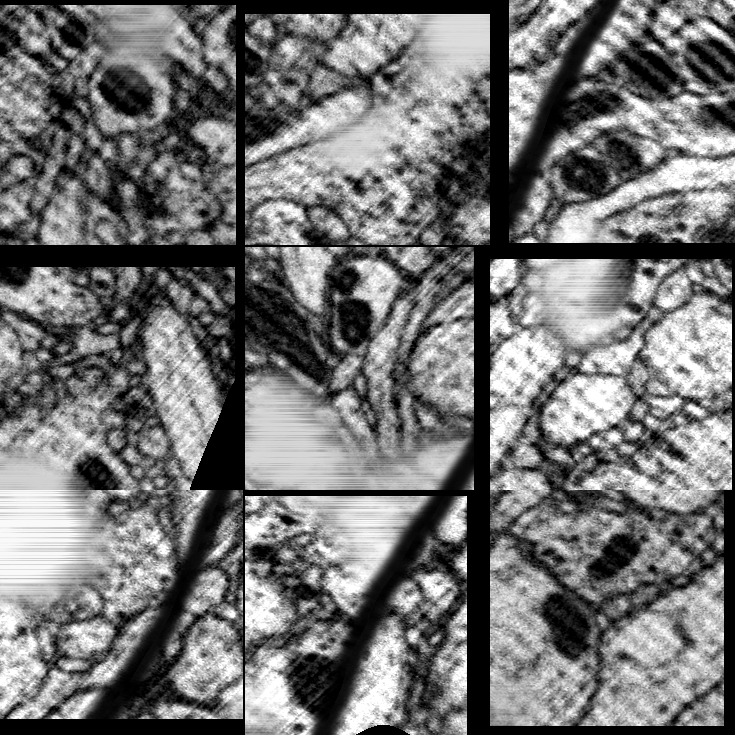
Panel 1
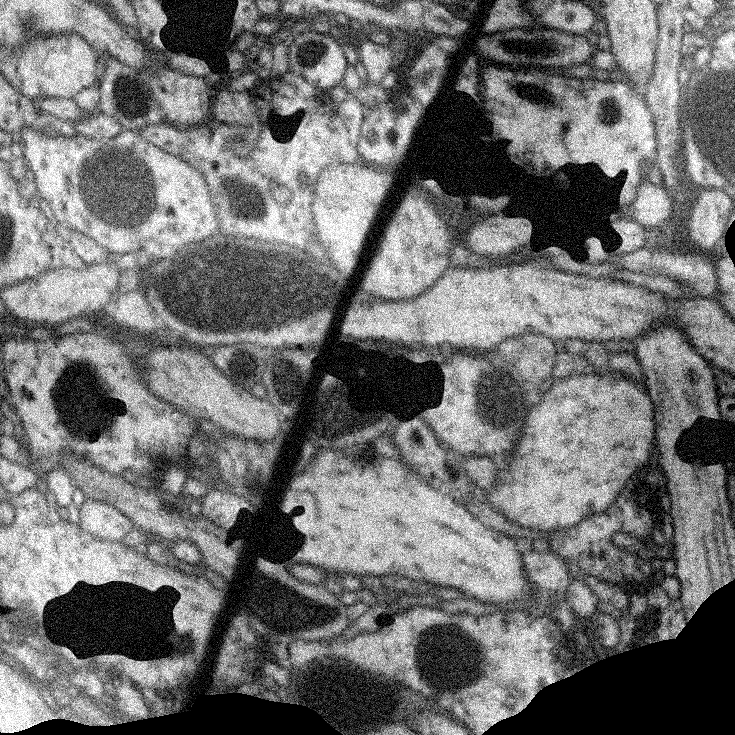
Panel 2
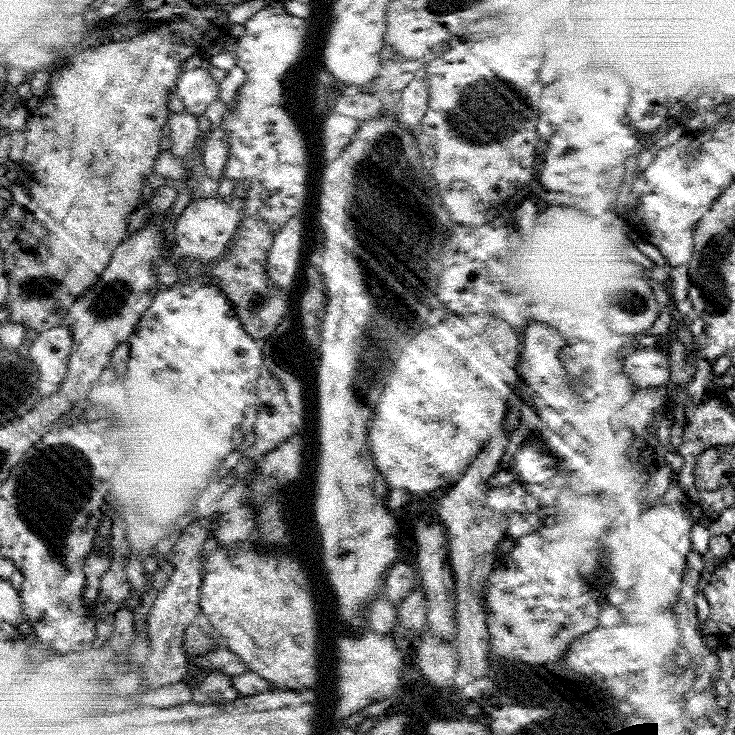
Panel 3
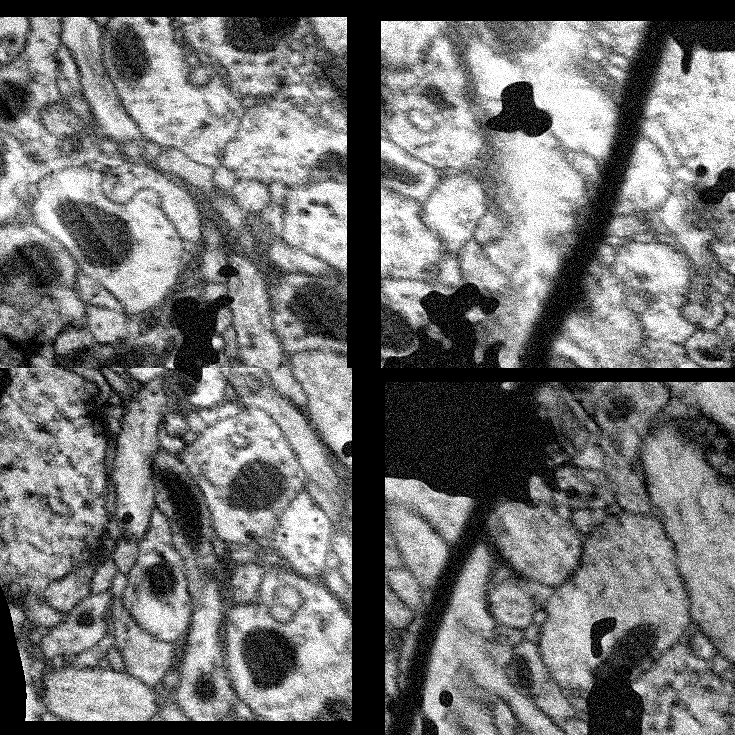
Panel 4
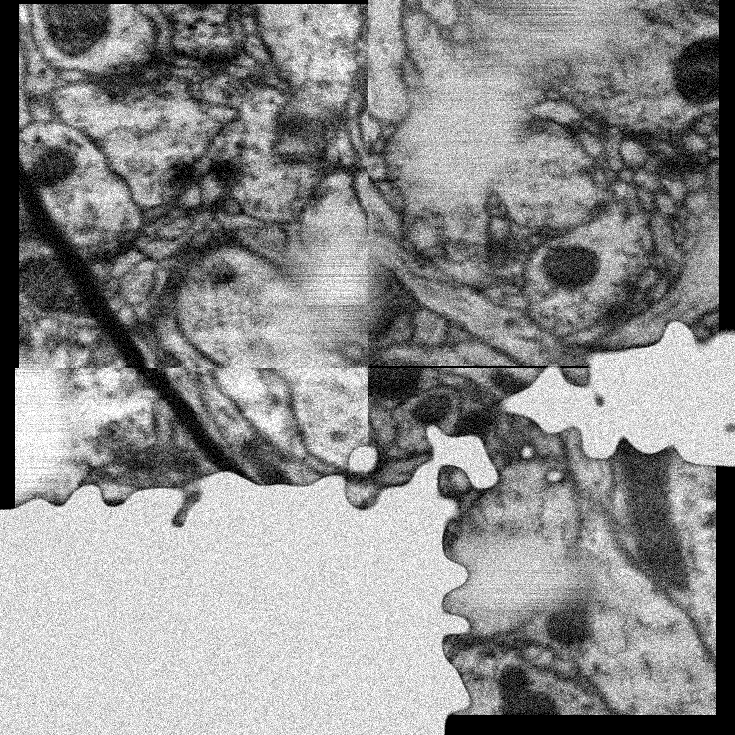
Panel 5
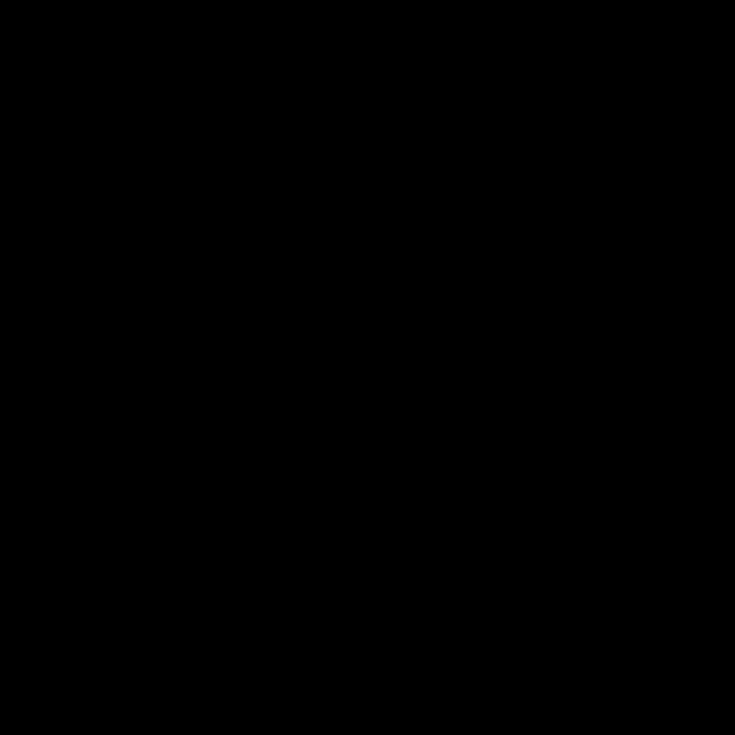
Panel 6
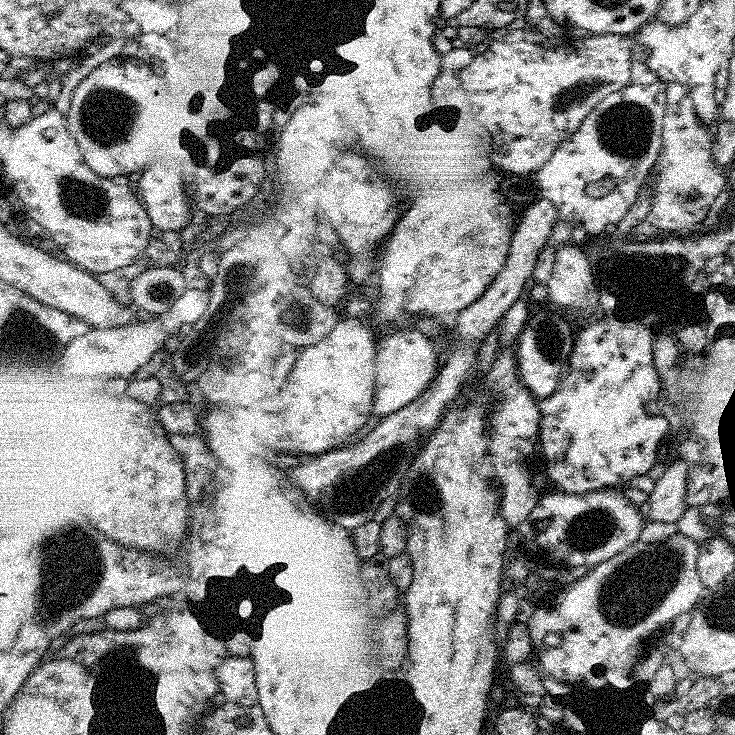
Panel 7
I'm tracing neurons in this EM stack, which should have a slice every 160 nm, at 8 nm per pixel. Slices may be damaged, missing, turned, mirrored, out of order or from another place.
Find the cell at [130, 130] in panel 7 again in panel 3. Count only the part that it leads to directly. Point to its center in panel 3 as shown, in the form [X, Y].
[197, 89]

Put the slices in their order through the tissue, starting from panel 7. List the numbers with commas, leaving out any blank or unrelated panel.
7, 5, 1, 4, 2, 3

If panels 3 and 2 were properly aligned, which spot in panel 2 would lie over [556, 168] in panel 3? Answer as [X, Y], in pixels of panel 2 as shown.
[178, 125]

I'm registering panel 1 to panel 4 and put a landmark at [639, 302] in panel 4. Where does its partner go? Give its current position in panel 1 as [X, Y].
[263, 231]

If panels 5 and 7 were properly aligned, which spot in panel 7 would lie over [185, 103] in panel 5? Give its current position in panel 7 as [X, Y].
[501, 66]

